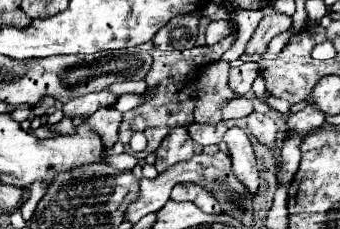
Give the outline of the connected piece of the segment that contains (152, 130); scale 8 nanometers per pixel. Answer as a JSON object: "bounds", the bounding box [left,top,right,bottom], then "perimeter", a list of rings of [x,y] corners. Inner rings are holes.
{"bounds":[119,95,193,159],"perimeter":[[[147,95],[147,103],[141,103],[139,107],[123,115],[123,121],[119,127],[119,141],[125,145],[127,153],[133,153],[129,149],[129,137],[133,131],[143,131],[147,137],[147,149],[137,153],[137,157],[143,159],[159,147],[159,143],[163,141],[163,137],[171,127],[191,125],[191,123],[193,119],[171,119],[171,111],[163,111],[163,107],[155,111],[155,107],[151,107],[151,95]]]}

